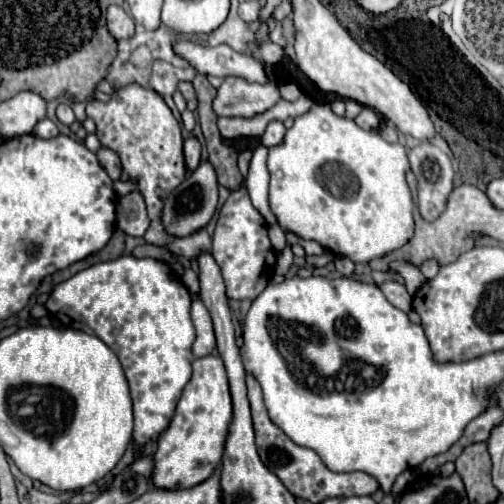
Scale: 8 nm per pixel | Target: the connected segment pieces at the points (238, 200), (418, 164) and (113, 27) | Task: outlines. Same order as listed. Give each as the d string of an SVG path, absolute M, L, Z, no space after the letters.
M241 187L229 195L225 205L219 211L217 227L213 233L213 253L221 267L227 297L231 299L255 299L269 283L271 271L275 265L275 251L267 237L267 223L261 213L251 205L247 189Z
M425 141L409 151L409 163L417 177L419 213L425 221L435 221L447 207L447 197L455 187L451 159L439 147Z
M111 5L107 9L107 29L115 41L129 39L135 35L135 21L123 11L123 7Z

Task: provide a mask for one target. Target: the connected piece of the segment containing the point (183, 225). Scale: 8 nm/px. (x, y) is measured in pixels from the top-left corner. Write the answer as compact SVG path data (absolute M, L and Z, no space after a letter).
M201 163L193 173L189 173L181 185L177 185L163 203L161 223L167 235L171 237L189 237L191 233L207 227L217 209L217 175L211 163Z

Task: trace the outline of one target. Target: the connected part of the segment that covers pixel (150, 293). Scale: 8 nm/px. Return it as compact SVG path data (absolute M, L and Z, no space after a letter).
M129 255L97 263L85 271L79 271L69 281L57 285L45 305L63 325L99 337L121 361L133 399L133 415L135 415L133 439L137 447L135 455L139 455L141 447L149 439L159 437L159 433L169 425L177 401L183 395L183 389L191 377L191 361L193 361L191 345L195 341L195 329L189 319L191 297L187 287L181 283L177 275L173 275L167 269L163 261L135 259Z

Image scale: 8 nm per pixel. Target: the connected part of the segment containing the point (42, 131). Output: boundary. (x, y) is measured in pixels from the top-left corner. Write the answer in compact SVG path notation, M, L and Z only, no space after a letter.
M43 119L43 121L39 121L39 123L35 125L35 129L33 129L33 135L37 135L37 137L43 137L43 139L55 137L57 133L59 133L59 131L57 131L55 123L53 123L53 121L49 121L49 119Z

